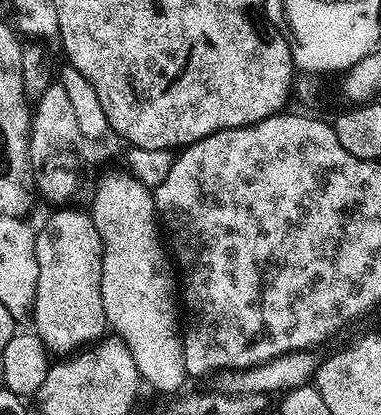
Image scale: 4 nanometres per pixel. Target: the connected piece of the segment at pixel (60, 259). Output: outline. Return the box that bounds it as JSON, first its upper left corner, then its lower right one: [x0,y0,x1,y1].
[32,216,108,355]

